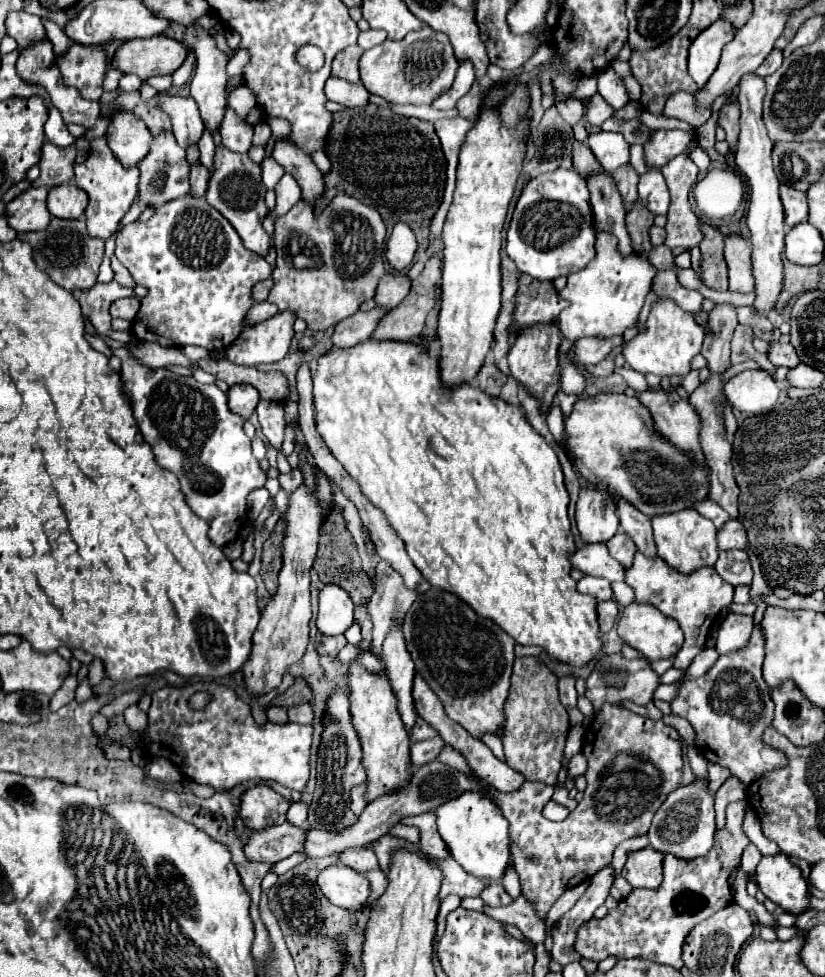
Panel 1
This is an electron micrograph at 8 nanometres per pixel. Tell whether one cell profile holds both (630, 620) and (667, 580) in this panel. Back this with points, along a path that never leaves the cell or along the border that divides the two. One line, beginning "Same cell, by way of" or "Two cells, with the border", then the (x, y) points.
Two cells, with the border (635, 601), (640, 604), (649, 604), (657, 608), (664, 616), (669, 616), (678, 621), (680, 628), (683, 630), (685, 640), (682, 648), (673, 658)

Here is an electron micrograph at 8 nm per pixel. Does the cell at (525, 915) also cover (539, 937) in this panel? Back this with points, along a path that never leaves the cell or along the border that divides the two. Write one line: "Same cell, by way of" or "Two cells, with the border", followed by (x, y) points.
Same cell, by way of (536, 922)

